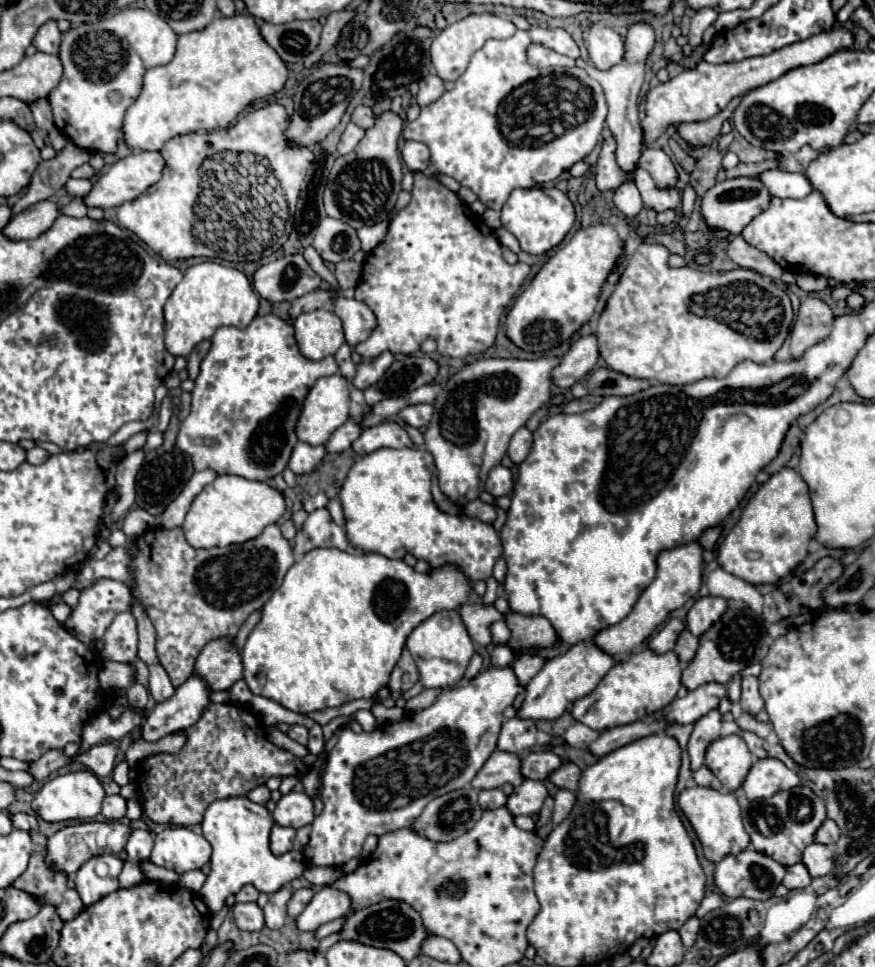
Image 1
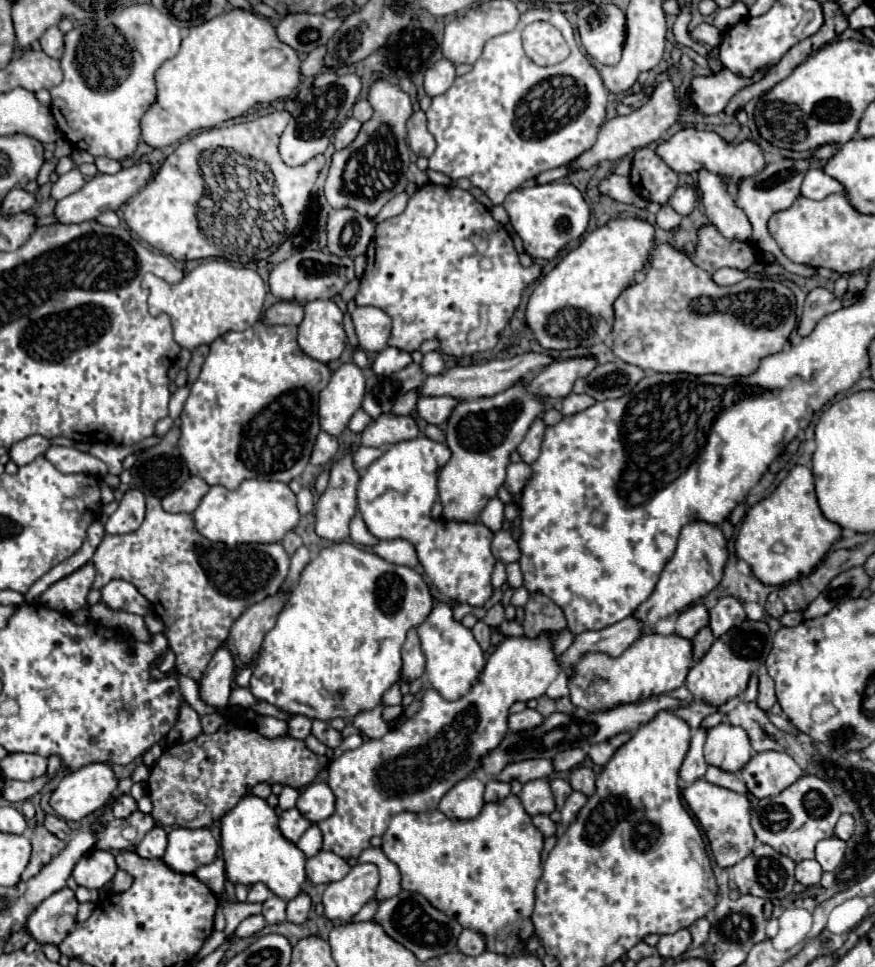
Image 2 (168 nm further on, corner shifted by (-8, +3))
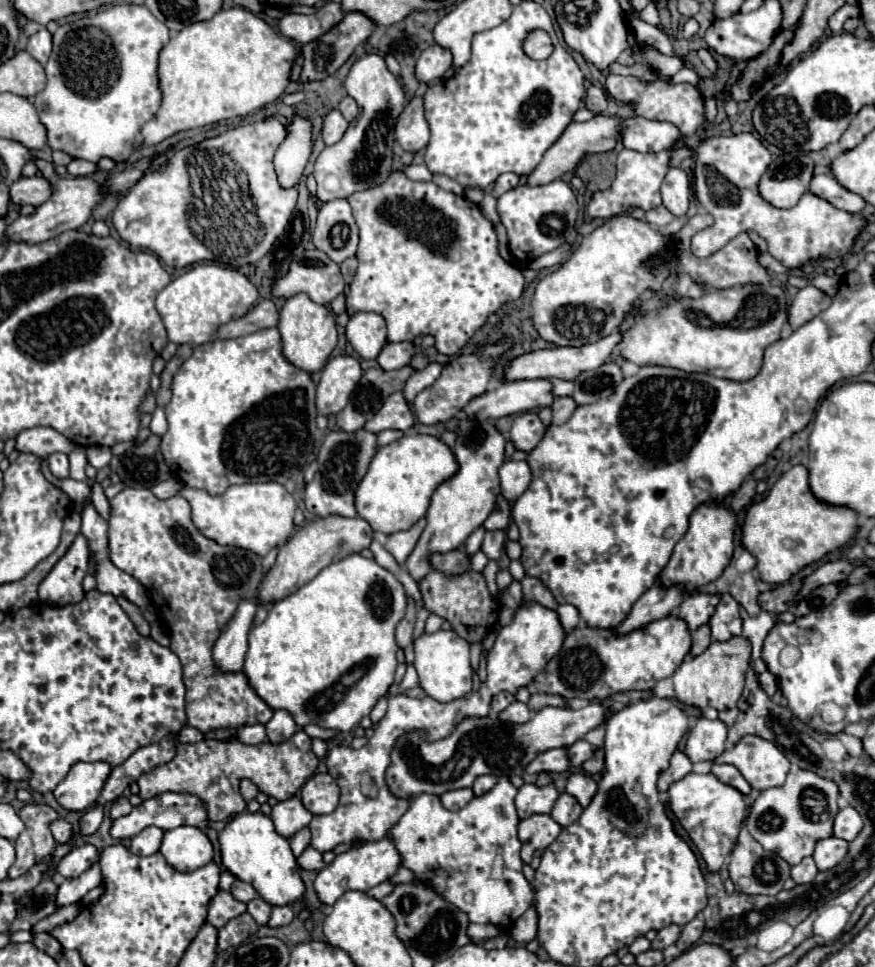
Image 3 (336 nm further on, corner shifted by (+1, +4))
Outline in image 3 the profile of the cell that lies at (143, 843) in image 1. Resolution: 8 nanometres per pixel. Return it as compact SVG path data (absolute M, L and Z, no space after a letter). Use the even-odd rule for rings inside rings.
M146 827L136 837L132 837L130 851L134 855L154 855L160 849L162 835L164 835L162 829L158 829L158 827Z

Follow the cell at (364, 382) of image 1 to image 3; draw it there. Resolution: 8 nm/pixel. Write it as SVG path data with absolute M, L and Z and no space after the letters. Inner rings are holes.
M400 341L400 343L388 343L376 361L382 369L390 371L406 367L414 355L416 355L416 345L412 341Z

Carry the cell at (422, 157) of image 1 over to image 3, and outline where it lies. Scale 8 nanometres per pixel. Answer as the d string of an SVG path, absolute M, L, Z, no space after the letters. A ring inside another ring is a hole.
M412 97L396 121L396 141L404 151L420 151L428 145L430 129L424 117L424 99Z

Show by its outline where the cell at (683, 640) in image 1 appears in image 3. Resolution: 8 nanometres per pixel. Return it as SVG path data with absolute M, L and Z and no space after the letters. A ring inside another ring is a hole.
M708 625L698 627L698 629L692 633L692 649L690 649L690 655L700 655L710 643L712 643L710 627L708 627Z

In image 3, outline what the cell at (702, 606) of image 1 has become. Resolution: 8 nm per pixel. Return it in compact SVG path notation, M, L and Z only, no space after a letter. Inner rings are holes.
M730 593L722 595L722 599L716 605L716 611L714 611L708 625L712 629L712 639L714 641L728 641L730 637L736 637L736 635L742 633L740 607Z

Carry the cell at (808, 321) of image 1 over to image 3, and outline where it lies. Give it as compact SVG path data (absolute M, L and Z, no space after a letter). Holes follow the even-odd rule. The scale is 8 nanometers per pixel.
M812 285L802 287L790 305L790 317L788 317L790 327L798 329L806 321L820 315L828 305L830 305L830 297L824 291L812 287Z

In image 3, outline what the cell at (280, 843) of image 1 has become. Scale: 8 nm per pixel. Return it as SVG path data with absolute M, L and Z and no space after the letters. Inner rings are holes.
M290 797L286 801L278 801L270 813L274 827L282 837L292 837L302 827L306 827L312 821L312 817L314 815L302 805L300 797Z

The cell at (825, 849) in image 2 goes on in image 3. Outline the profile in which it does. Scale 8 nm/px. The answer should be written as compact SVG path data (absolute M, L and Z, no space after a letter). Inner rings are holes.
M828 837L828 839L818 841L812 857L820 871L828 871L828 869L836 867L846 857L846 853L848 853L848 843L844 839Z

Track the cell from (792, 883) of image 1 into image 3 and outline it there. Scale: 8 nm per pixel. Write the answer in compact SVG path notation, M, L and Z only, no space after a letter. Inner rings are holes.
M804 857L798 865L792 867L792 879L796 883L810 883L810 881L814 881L816 873L818 873L818 867L816 867L812 857Z

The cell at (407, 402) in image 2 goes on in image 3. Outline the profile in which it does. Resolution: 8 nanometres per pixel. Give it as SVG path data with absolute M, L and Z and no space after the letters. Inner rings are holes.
M436 361L428 363L422 371L416 371L414 377L410 377L410 381L406 381L406 385L404 385L404 397L408 399L408 403L412 403L414 397L416 397L422 389L430 387L430 385L440 377L440 371L442 371L442 365L436 363Z

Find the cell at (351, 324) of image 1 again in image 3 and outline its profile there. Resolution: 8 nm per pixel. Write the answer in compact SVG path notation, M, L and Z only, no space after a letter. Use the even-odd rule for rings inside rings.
M354 313L346 325L346 339L362 359L376 359L386 345L386 323L376 313Z

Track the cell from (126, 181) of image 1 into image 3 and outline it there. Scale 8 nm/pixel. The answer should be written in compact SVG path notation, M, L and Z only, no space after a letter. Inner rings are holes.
M34 159L34 163L40 169L40 173L54 183L54 195L44 205L36 207L36 211L32 215L14 219L4 231L4 241L10 241L10 243L22 243L24 241L24 243L34 245L34 243L42 243L42 241L54 239L54 237L58 237L64 231L82 227L90 219L94 205L104 201L104 197L98 193L100 185L96 181L66 181L66 179L58 179L56 173L54 173L54 165L52 163L42 161L42 159Z

